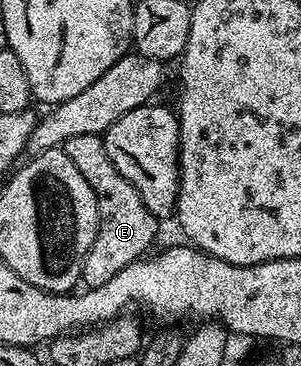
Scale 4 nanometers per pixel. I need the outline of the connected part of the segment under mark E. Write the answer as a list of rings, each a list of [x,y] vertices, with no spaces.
[[[75,135],[68,139],[64,146],[68,159],[76,163],[76,171],[84,175],[88,187],[98,196],[98,230],[96,239],[84,259],[81,284],[86,289],[104,287],[112,275],[120,275],[124,267],[147,256],[150,244],[158,233],[159,218],[144,207],[144,199],[140,199],[140,191],[112,167],[112,159],[108,159],[108,151],[99,135]]]

